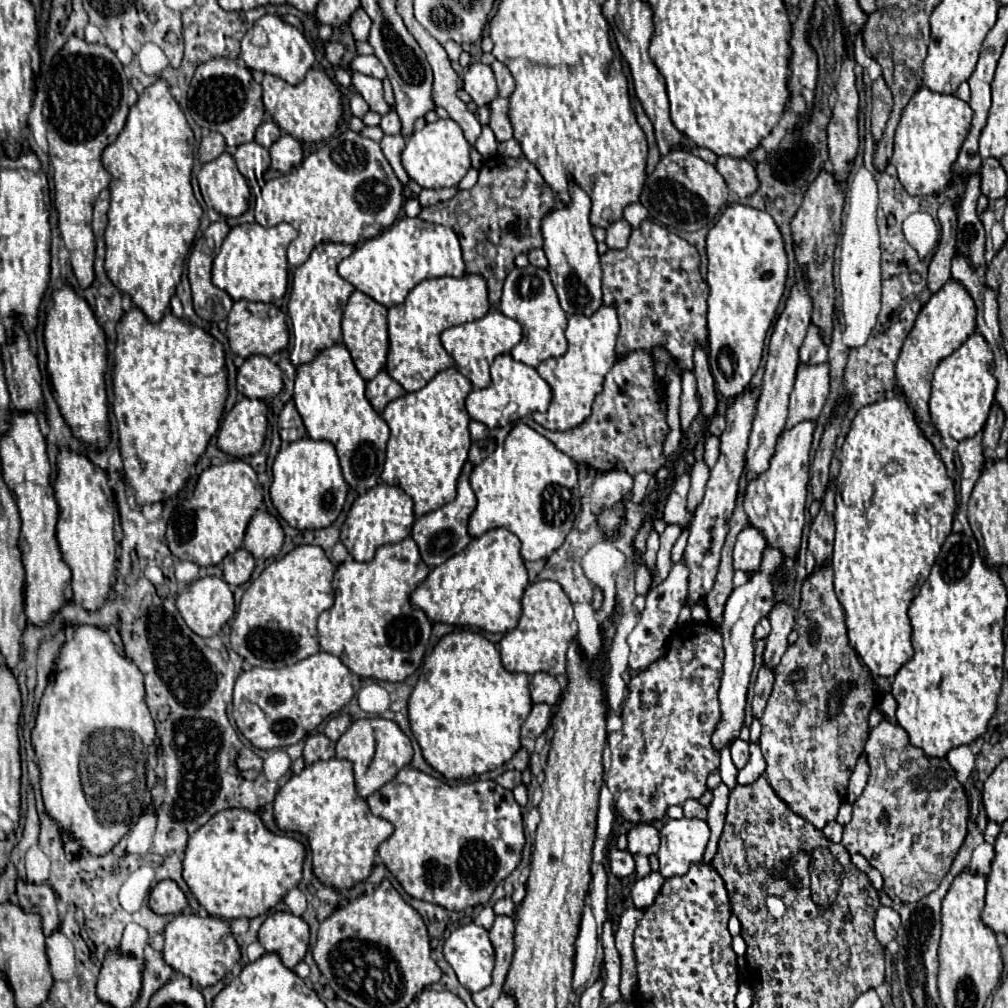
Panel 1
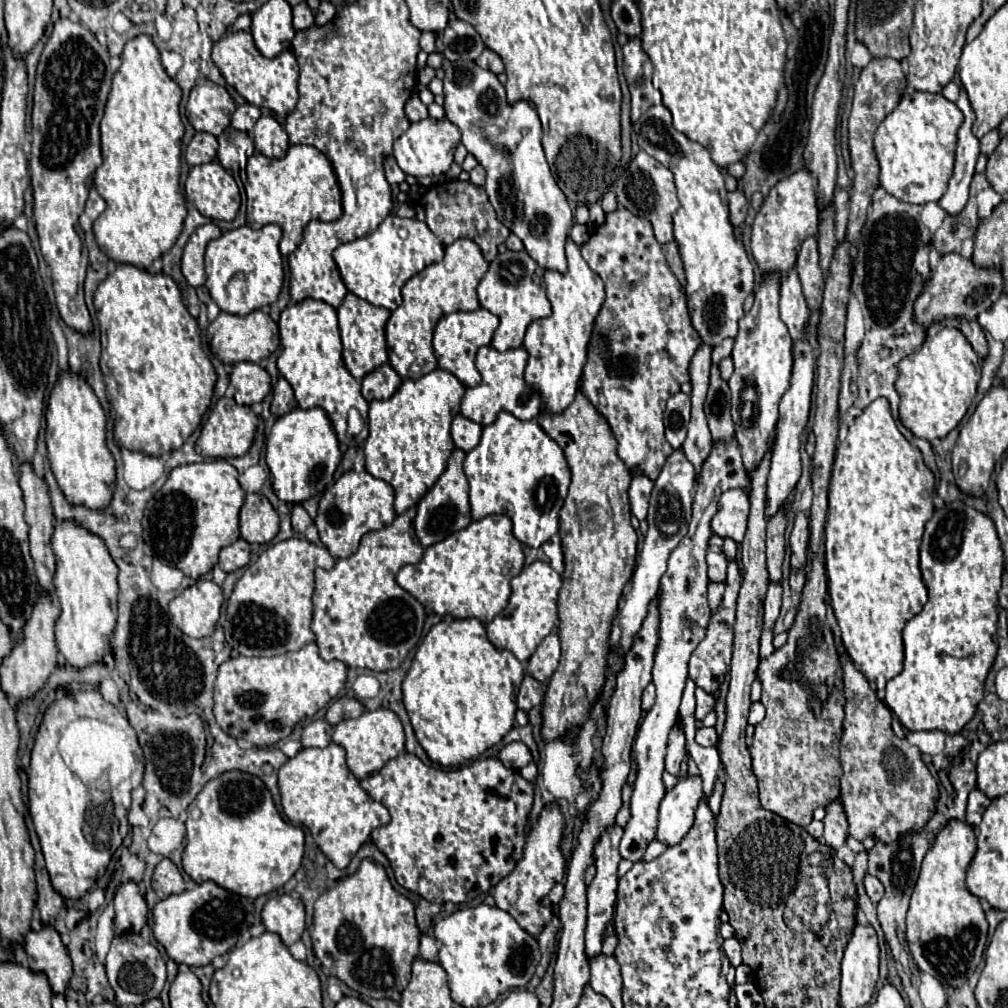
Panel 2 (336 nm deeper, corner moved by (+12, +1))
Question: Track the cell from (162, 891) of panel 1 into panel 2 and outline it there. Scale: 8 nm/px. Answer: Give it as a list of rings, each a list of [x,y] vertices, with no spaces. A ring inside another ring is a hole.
[[[163,859],[153,873],[153,889],[167,897],[173,893],[181,893],[185,889],[185,881],[177,869],[177,865],[171,859]]]

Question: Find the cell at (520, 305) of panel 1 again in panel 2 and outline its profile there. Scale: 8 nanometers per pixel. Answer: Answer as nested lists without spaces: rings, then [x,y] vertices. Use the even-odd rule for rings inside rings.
[[[527,251],[499,253],[489,263],[489,269],[477,287],[477,295],[479,295],[481,307],[499,317],[499,327],[493,333],[493,341],[491,341],[491,345],[497,351],[521,347],[527,325],[535,319],[551,315],[551,305],[545,295],[543,269],[529,257]]]

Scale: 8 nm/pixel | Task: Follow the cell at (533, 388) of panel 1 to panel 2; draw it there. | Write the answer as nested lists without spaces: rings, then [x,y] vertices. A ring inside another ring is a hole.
[[[489,345],[481,347],[477,351],[477,359],[475,359],[475,365],[481,373],[481,383],[475,387],[469,387],[465,391],[465,397],[461,403],[461,413],[479,425],[493,423],[501,411],[507,411],[507,413],[515,415],[517,419],[537,417],[543,401],[541,401],[541,395],[533,387],[529,387],[523,379],[527,359],[529,359],[529,353],[523,347],[509,349],[503,353],[499,353],[497,349],[493,349]]]

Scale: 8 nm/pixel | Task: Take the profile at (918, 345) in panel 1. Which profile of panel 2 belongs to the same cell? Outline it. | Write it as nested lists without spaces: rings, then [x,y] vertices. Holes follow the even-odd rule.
[[[959,253],[943,255],[935,267],[931,279],[927,281],[921,297],[915,303],[915,319],[923,327],[931,327],[941,319],[975,319],[981,311],[989,309],[1003,295],[1003,273],[997,267],[975,267],[971,259],[965,259]]]

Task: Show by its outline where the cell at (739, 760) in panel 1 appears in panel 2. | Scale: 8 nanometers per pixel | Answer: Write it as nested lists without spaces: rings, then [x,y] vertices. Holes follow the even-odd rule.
[[[701,727],[701,729],[697,729],[695,741],[701,747],[715,747],[717,745],[717,733],[715,733],[713,727]]]

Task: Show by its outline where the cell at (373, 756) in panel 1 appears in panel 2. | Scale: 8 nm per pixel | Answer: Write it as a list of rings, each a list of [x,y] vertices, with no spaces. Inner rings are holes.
[[[389,709],[365,711],[357,719],[347,719],[335,725],[333,741],[347,751],[347,765],[351,773],[361,781],[371,773],[377,773],[389,759],[405,751],[405,733],[399,717]]]

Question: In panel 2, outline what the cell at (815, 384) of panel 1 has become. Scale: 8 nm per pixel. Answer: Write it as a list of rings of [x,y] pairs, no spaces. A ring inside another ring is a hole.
[[[793,265],[781,277],[781,319],[787,325],[793,339],[805,335],[807,317],[809,317],[809,307],[805,303],[805,295],[797,275],[797,265]]]

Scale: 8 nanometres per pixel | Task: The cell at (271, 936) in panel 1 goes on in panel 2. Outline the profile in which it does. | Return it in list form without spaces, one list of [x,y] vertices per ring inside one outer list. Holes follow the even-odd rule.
[[[277,895],[271,897],[263,907],[263,923],[267,931],[277,933],[285,945],[295,943],[305,931],[305,907],[299,897]]]

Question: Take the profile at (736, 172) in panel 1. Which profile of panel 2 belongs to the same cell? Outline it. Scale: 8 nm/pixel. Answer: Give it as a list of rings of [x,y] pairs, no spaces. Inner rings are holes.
[[[737,189],[737,191],[729,193],[729,219],[731,219],[733,227],[743,225],[745,215],[747,215],[747,199],[745,199],[745,195]]]

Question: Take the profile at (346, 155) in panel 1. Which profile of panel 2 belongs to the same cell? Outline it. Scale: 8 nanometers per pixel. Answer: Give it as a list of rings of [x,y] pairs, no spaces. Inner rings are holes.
[[[291,145],[283,157],[265,157],[253,153],[247,161],[247,225],[261,229],[275,223],[283,229],[281,253],[289,255],[297,249],[303,229],[309,221],[335,221],[341,217],[341,189],[327,157],[311,145]]]

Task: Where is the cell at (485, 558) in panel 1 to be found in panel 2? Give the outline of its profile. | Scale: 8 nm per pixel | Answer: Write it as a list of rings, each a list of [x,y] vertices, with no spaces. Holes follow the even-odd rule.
[[[487,515],[427,547],[423,559],[417,565],[401,567],[395,581],[423,607],[433,609],[441,617],[477,617],[479,621],[489,623],[507,607],[511,579],[521,573],[523,565],[523,545],[513,535],[511,519],[507,515]]]

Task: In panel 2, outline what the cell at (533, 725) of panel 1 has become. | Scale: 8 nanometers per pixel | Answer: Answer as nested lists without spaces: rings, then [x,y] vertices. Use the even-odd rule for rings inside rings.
[[[525,675],[519,693],[517,693],[517,707],[523,711],[531,711],[533,707],[537,707],[547,691],[547,683],[533,679],[531,675]]]

